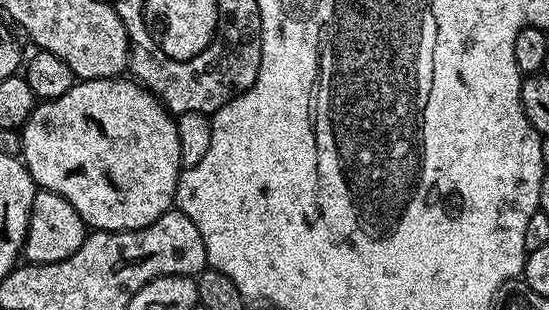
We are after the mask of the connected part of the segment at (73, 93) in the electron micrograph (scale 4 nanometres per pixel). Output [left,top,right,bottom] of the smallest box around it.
[20,75,182,233]

